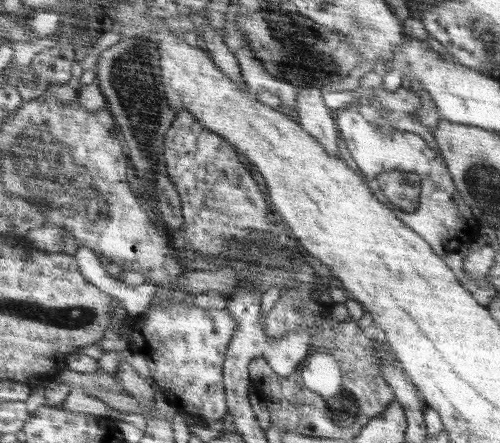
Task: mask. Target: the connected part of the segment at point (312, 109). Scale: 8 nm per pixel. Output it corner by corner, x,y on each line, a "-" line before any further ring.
319,88
298,89
297,111
299,124
319,140
322,147
334,156
339,162
342,160
339,154
337,138
340,133
335,119
331,117
329,108
323,101
323,94

